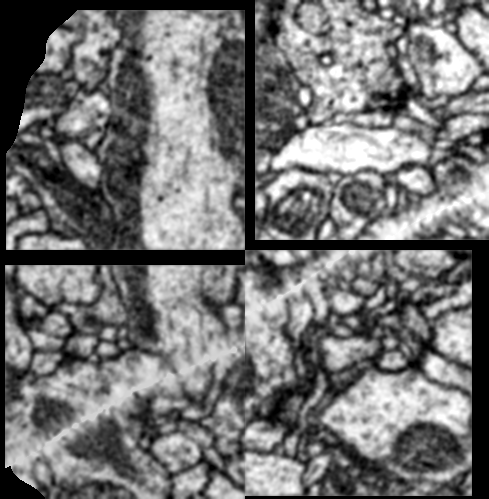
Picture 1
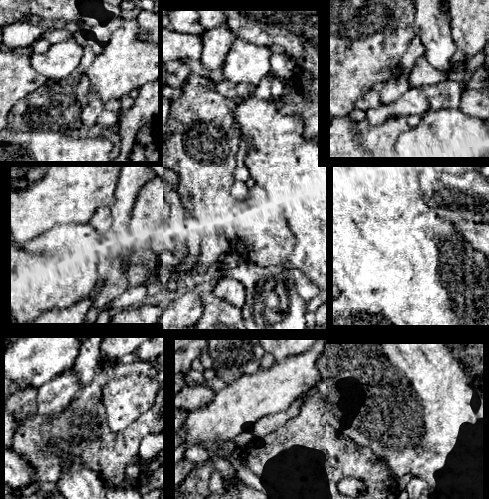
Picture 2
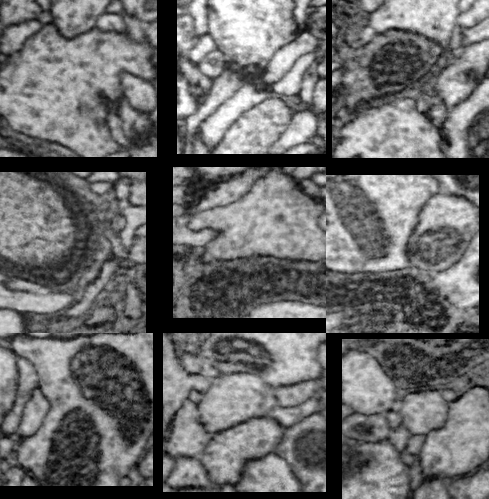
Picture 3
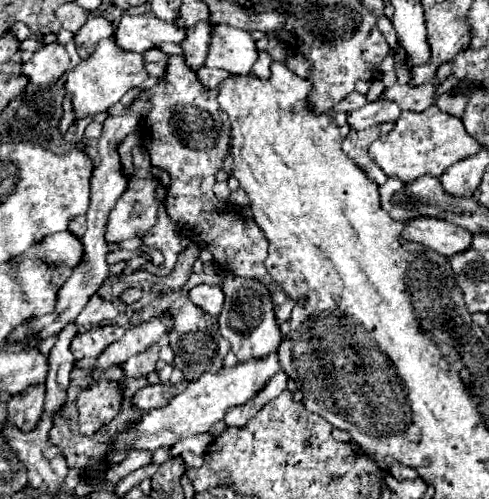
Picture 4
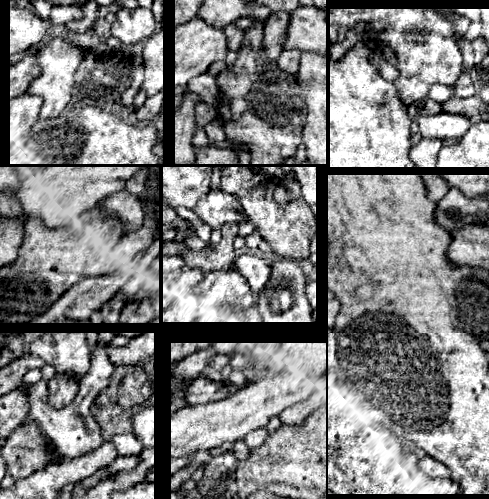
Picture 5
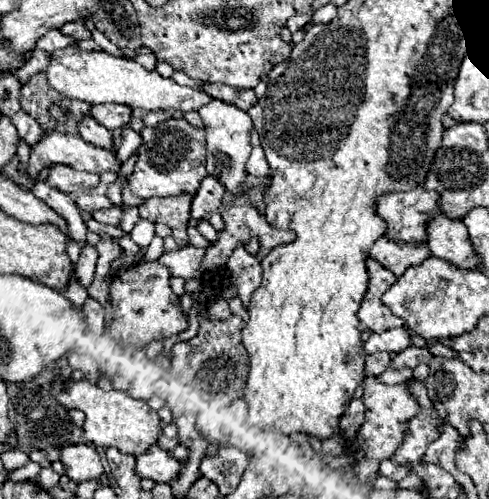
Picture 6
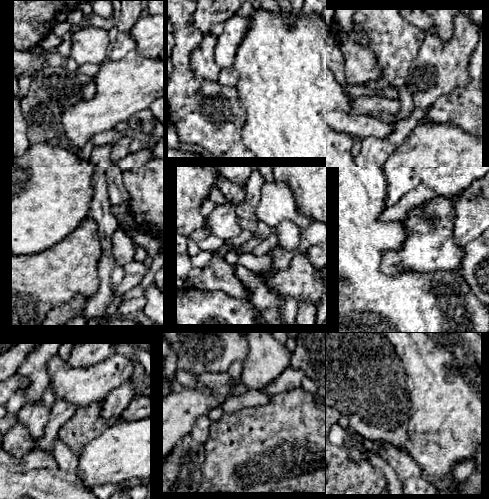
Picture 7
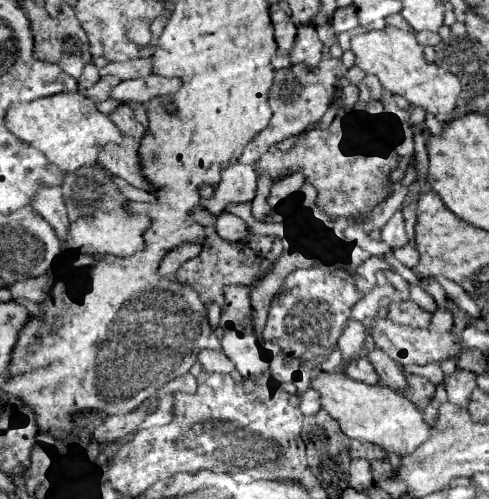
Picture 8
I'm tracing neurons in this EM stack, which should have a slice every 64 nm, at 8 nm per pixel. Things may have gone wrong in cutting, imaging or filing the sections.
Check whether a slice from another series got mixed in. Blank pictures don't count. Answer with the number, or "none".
3

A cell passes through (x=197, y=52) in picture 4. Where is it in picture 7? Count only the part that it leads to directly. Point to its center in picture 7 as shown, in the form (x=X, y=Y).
(x=202, y=60)

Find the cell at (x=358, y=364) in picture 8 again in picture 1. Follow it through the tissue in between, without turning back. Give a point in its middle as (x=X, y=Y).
(x=419, y=179)

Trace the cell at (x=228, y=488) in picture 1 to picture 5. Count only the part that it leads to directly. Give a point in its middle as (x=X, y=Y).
(x=226, y=4)

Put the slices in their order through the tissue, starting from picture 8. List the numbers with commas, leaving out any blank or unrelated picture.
8, 7, 6, 5, 4, 2, 1

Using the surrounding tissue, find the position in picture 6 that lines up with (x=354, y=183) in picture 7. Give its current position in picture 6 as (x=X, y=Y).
(x=332, y=286)

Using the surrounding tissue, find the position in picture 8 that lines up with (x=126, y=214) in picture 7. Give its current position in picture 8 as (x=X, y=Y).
(x=390, y=193)

